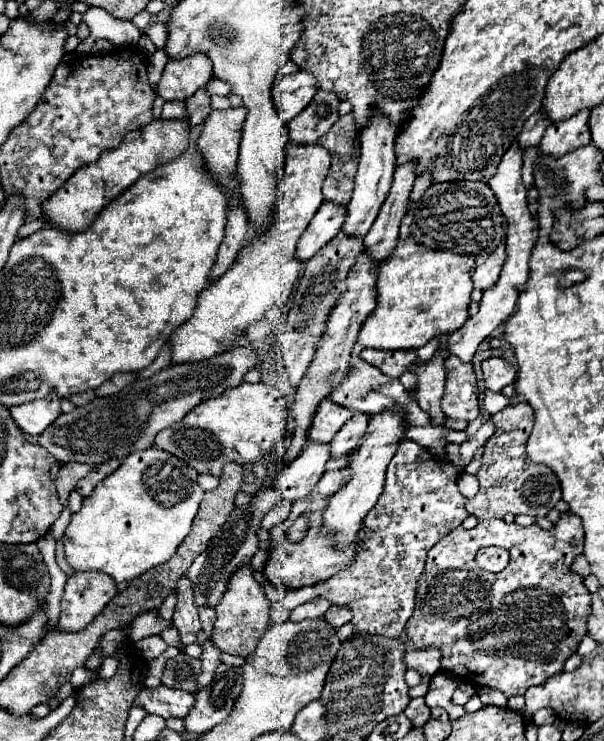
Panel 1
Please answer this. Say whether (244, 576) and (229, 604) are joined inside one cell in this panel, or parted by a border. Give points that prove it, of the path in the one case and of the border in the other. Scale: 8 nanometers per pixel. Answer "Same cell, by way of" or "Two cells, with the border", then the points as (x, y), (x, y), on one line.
Same cell, by way of (241, 590)

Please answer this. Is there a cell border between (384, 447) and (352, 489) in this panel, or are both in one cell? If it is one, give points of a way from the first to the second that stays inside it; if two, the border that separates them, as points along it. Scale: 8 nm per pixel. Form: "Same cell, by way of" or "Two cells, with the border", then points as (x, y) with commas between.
Same cell, by way of (364, 468)

